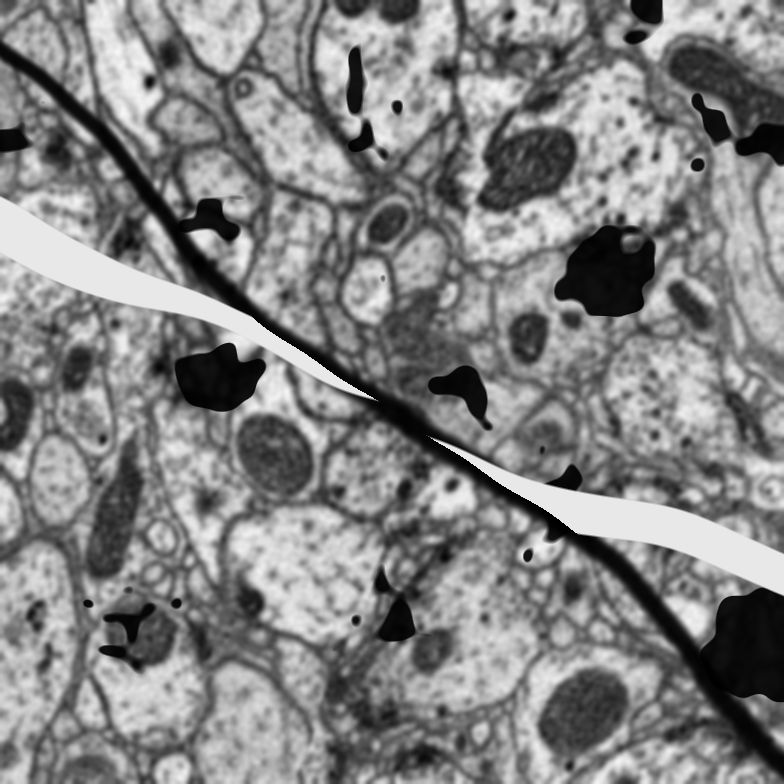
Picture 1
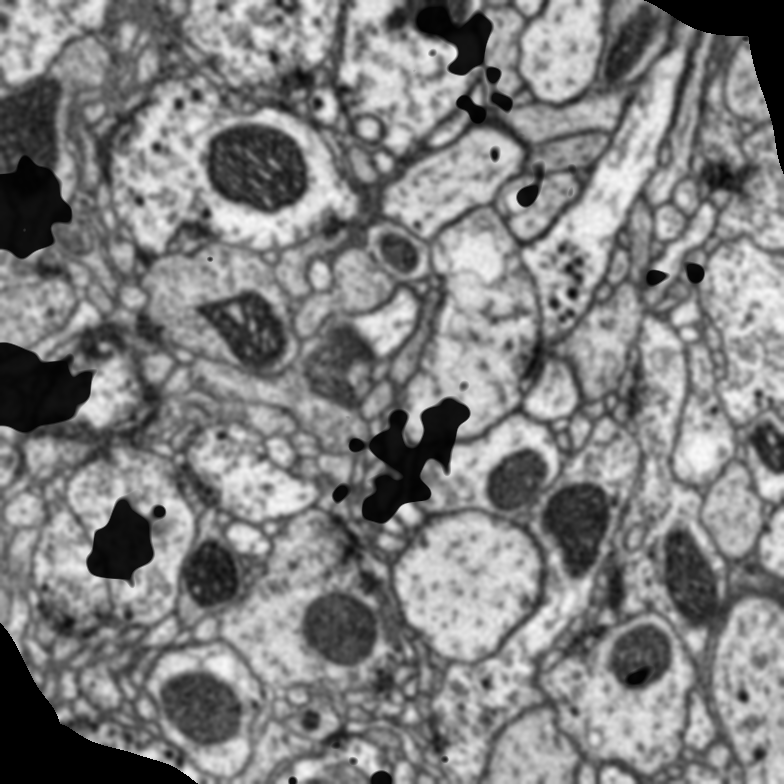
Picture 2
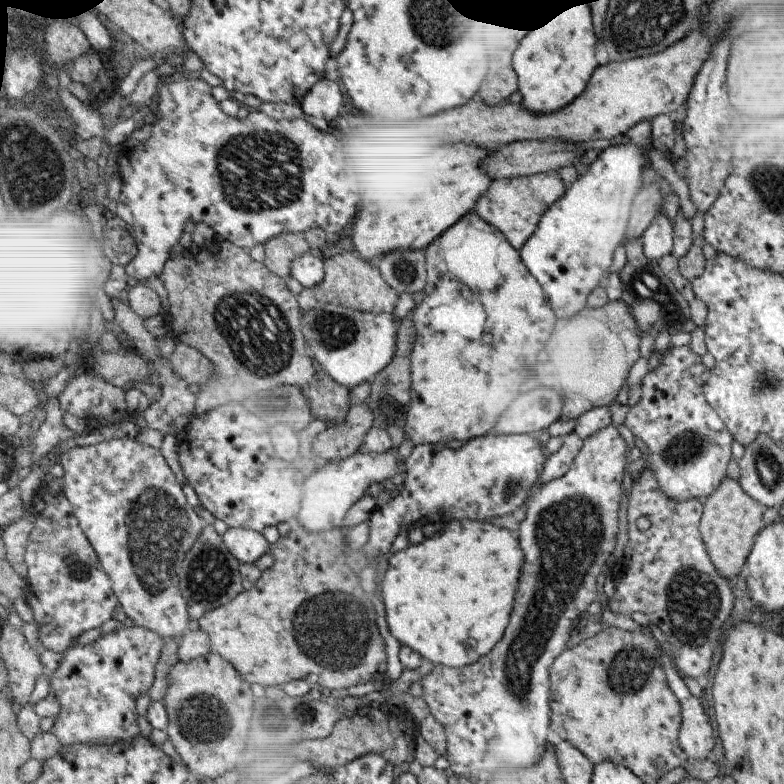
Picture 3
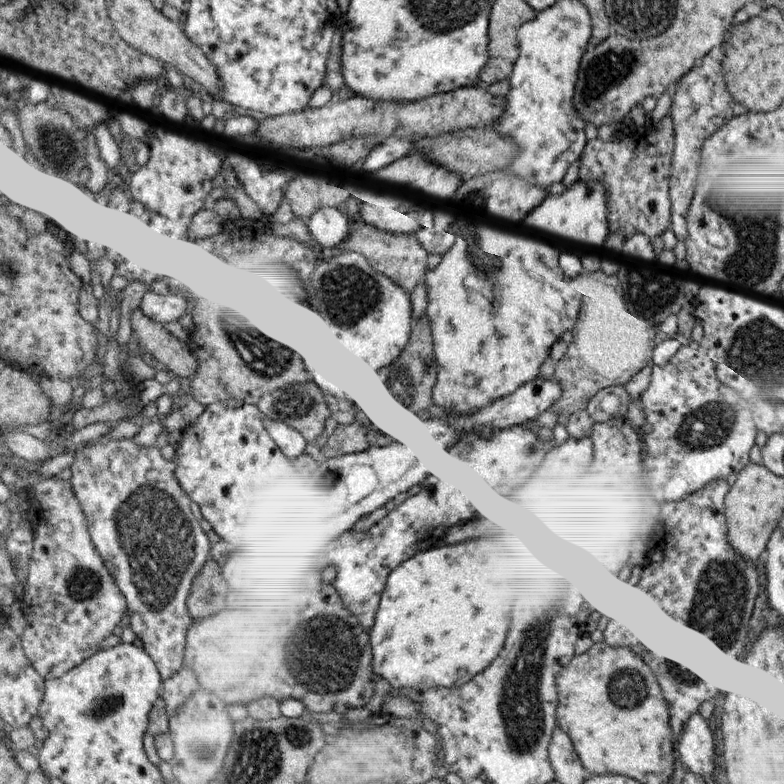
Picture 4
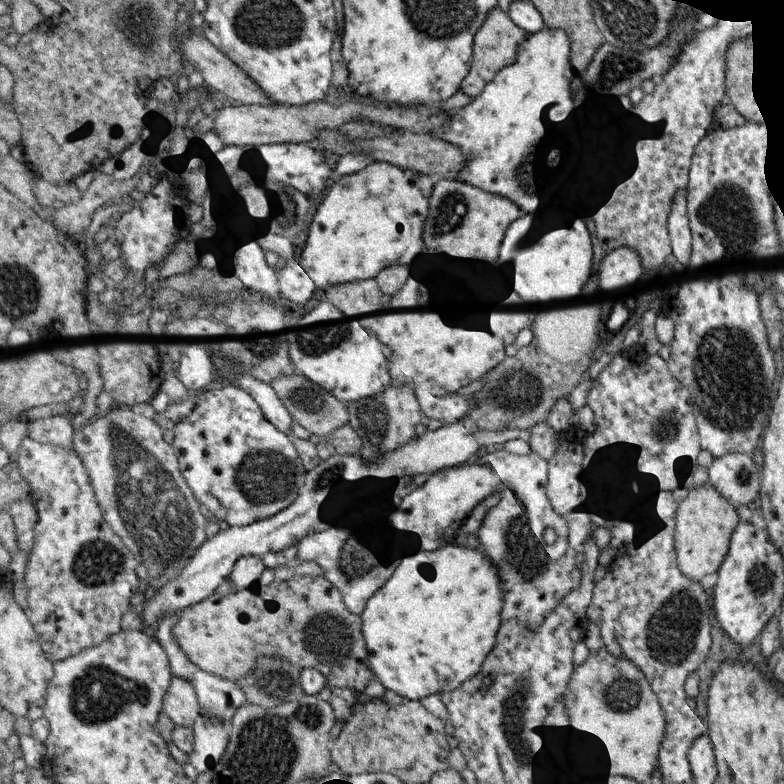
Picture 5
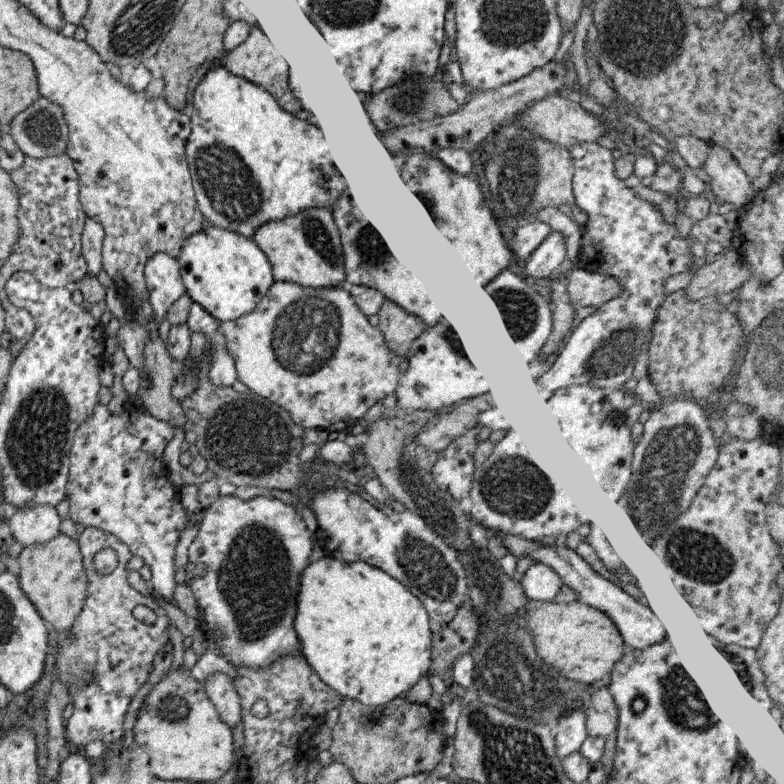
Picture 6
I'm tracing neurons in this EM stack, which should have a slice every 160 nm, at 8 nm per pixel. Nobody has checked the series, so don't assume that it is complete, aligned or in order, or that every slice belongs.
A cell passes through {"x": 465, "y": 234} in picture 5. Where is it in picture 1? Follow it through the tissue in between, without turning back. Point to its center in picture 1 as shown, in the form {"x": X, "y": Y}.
{"x": 208, "y": 177}

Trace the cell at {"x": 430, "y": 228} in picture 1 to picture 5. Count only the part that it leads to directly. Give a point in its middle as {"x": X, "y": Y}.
{"x": 361, "y": 301}

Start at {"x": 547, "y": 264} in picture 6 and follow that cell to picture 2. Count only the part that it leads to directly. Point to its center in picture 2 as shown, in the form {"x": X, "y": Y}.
{"x": 265, "y": 180}

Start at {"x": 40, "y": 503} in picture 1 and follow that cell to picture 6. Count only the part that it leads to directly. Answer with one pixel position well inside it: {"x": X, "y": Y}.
{"x": 52, "y": 574}

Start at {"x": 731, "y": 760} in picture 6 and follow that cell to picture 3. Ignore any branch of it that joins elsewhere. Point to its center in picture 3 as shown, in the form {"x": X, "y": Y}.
{"x": 97, "y": 683}

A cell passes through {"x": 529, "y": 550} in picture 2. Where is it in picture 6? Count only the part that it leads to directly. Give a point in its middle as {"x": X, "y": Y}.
{"x": 366, "y": 638}

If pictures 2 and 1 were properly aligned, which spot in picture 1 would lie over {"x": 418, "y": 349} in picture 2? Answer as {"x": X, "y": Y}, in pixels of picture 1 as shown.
{"x": 358, "y": 342}

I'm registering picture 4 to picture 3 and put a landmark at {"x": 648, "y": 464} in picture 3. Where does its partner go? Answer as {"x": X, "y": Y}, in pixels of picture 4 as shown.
{"x": 676, "y": 437}

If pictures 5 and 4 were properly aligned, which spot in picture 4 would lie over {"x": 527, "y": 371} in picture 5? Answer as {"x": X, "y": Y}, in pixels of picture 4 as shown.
{"x": 566, "y": 376}

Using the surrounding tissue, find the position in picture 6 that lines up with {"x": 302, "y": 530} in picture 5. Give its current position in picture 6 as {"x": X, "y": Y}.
{"x": 477, "y": 538}

